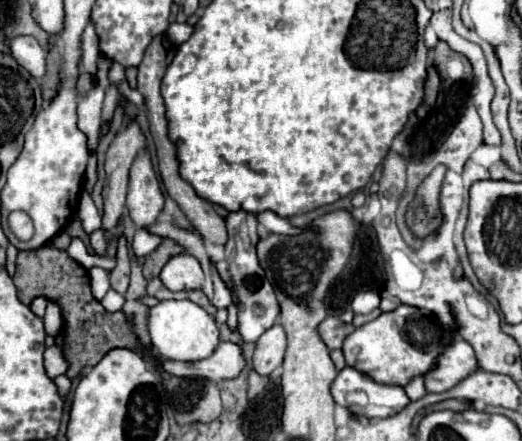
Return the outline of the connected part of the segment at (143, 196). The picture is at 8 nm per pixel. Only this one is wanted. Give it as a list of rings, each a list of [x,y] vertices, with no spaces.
[[[140,151],[132,163],[126,207],[136,227],[152,227],[164,209],[164,193],[148,151]]]

